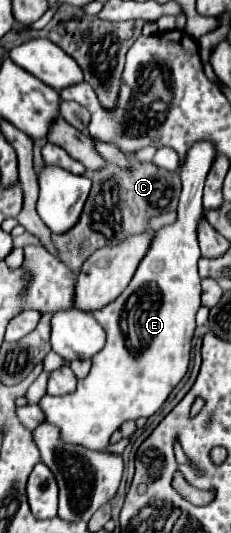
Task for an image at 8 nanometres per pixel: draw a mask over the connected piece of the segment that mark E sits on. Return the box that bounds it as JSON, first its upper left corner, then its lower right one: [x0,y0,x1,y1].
[38,143,214,449]

